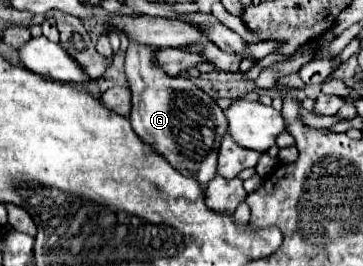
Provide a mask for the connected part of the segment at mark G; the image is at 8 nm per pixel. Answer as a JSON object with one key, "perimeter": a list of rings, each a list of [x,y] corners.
{"perimeter":[[[137,42],[129,44],[125,56],[125,72],[133,92],[133,110],[129,122],[135,134],[159,156],[163,156],[175,170],[195,178],[205,190],[217,174],[217,154],[225,128],[225,114],[203,90],[189,78],[171,78],[153,64],[155,52]]]}

